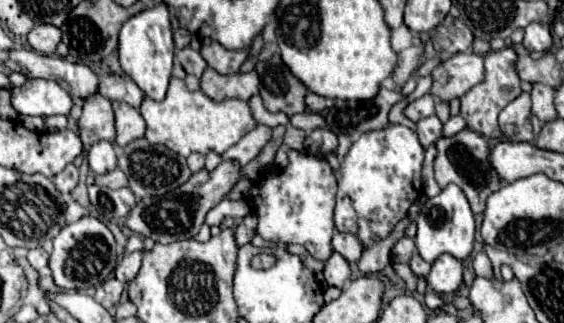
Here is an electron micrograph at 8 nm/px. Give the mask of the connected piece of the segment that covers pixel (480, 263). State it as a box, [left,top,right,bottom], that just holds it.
[474,252,494,278]

